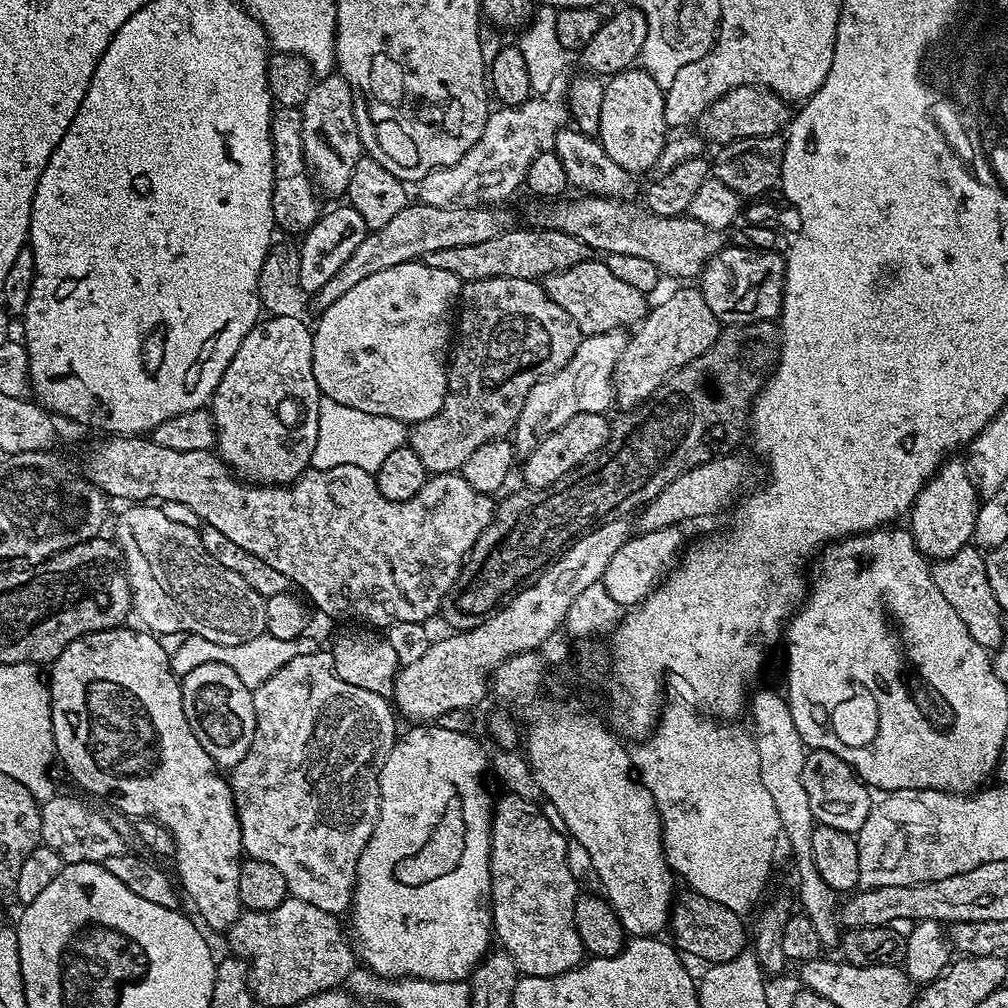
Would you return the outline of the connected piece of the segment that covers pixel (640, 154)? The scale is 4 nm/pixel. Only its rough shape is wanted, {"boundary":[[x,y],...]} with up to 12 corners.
{"boundary":[[636,66],[604,84],[598,139],[651,173],[670,132],[664,93]]}

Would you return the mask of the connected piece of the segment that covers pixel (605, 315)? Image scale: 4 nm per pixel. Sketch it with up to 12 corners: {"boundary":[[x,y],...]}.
{"boundary":[[603,259],[543,277],[585,337],[648,315],[649,297]]}

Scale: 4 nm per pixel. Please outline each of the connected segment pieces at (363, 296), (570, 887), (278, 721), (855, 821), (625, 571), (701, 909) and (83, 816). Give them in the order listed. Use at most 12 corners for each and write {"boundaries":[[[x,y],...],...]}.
{"boundaries":[[[378,270],[314,324],[321,397],[408,426],[448,393],[462,281]],[[495,801],[492,927],[526,976],[586,953],[565,833]],[[328,650],[254,689],[243,855],[347,913],[396,745]],[[811,749],[802,790],[812,819],[863,833],[870,789],[838,754]],[[673,526],[633,535],[602,581],[639,606],[672,571],[686,539]],[[691,891],[670,913],[671,939],[709,965],[750,940],[741,913]],[[76,796],[40,804],[40,838],[65,864],[125,855],[124,836]]]}

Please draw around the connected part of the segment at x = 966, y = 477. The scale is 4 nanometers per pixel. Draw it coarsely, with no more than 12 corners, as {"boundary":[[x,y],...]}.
{"boundary":[[949,458],[910,509],[920,553],[945,560],[973,543],[982,497]]}

